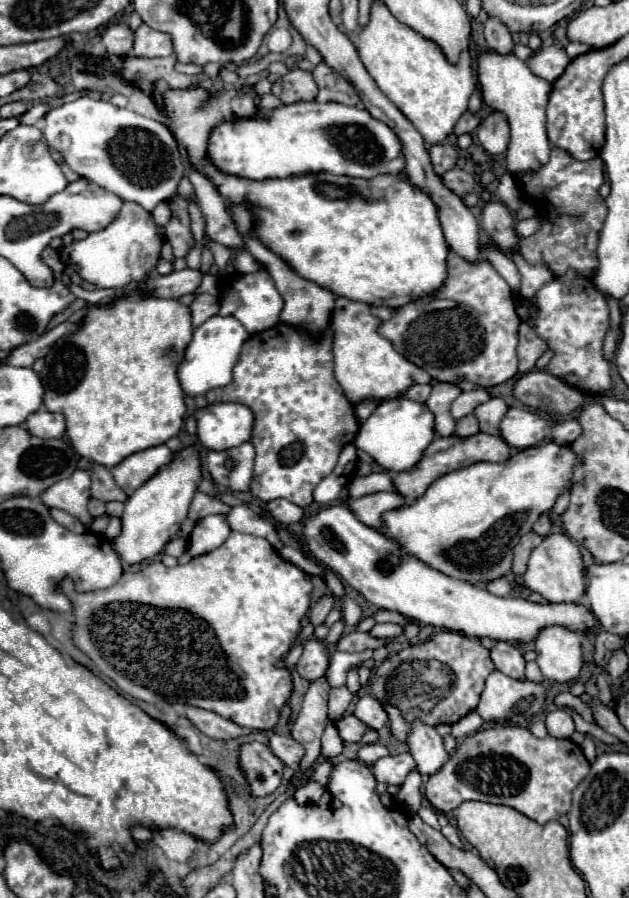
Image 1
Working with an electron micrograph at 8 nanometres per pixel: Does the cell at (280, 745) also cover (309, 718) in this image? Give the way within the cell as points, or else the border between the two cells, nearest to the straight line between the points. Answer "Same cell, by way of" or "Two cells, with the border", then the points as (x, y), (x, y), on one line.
Two cells, with the border (290, 735), (305, 749), (305, 756), (303, 756), (297, 769)

